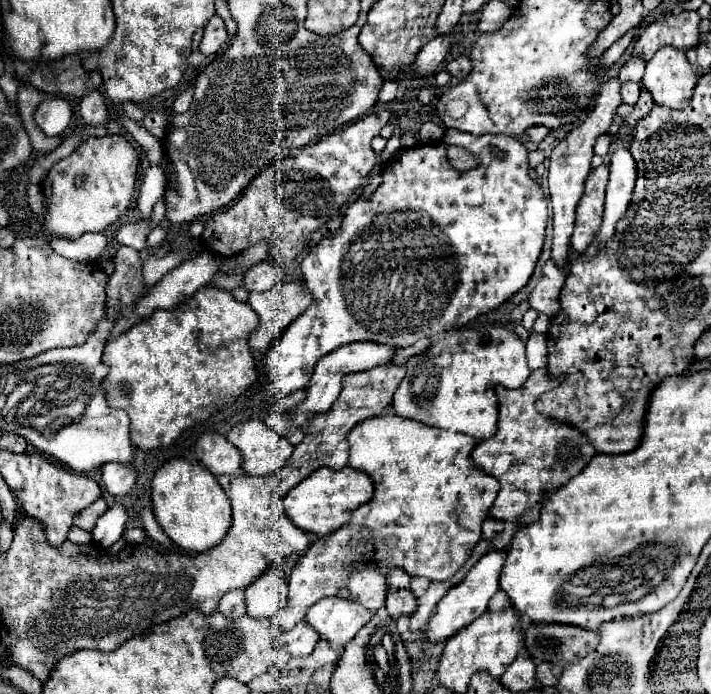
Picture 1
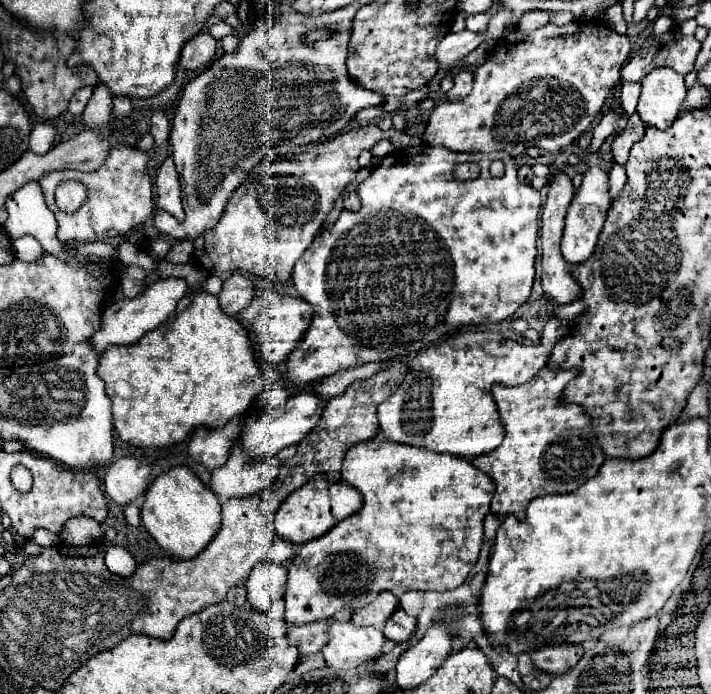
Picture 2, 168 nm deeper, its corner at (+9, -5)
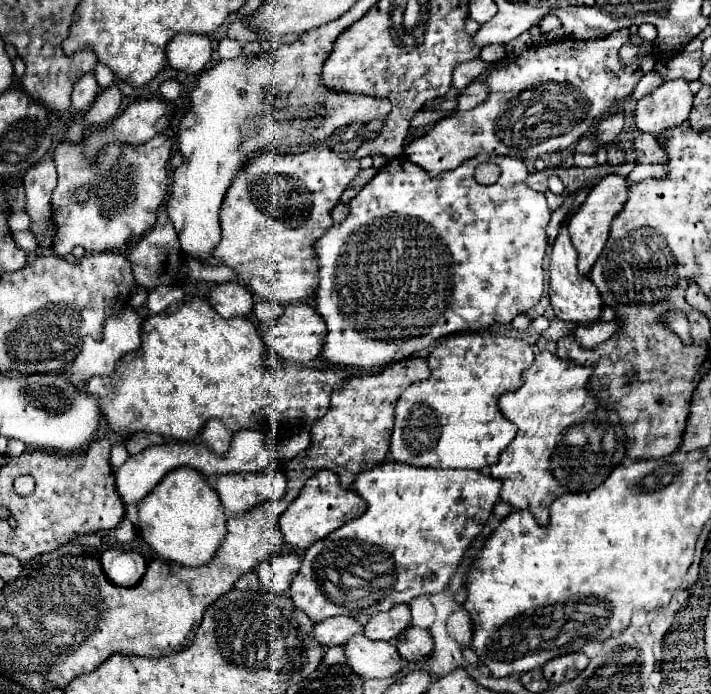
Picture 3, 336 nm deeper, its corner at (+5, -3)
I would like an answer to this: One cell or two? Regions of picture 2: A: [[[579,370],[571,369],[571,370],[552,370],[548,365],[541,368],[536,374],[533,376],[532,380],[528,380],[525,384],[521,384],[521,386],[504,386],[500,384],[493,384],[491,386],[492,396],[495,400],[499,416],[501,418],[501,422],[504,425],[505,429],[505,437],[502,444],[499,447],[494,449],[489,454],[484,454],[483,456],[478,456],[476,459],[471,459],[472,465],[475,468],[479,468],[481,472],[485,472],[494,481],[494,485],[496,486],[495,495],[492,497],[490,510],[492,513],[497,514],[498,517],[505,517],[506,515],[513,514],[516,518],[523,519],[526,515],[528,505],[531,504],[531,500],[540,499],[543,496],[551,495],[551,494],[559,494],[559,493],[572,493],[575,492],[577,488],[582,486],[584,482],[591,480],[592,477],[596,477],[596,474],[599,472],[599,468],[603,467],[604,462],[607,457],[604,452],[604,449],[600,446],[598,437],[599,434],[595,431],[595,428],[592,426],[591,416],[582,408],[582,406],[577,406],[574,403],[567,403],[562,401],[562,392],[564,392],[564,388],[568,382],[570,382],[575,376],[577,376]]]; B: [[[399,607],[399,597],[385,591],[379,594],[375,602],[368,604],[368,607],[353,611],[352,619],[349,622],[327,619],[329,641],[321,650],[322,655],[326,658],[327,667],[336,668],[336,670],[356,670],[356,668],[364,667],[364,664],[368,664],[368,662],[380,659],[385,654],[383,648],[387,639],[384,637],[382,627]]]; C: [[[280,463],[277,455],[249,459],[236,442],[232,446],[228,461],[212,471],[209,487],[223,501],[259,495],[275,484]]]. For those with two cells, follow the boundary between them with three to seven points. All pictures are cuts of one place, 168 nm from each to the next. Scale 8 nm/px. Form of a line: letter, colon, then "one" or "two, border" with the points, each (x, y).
A: one
B: two, border (350, 621), (357, 626), (379, 626), (381, 628)
C: one

